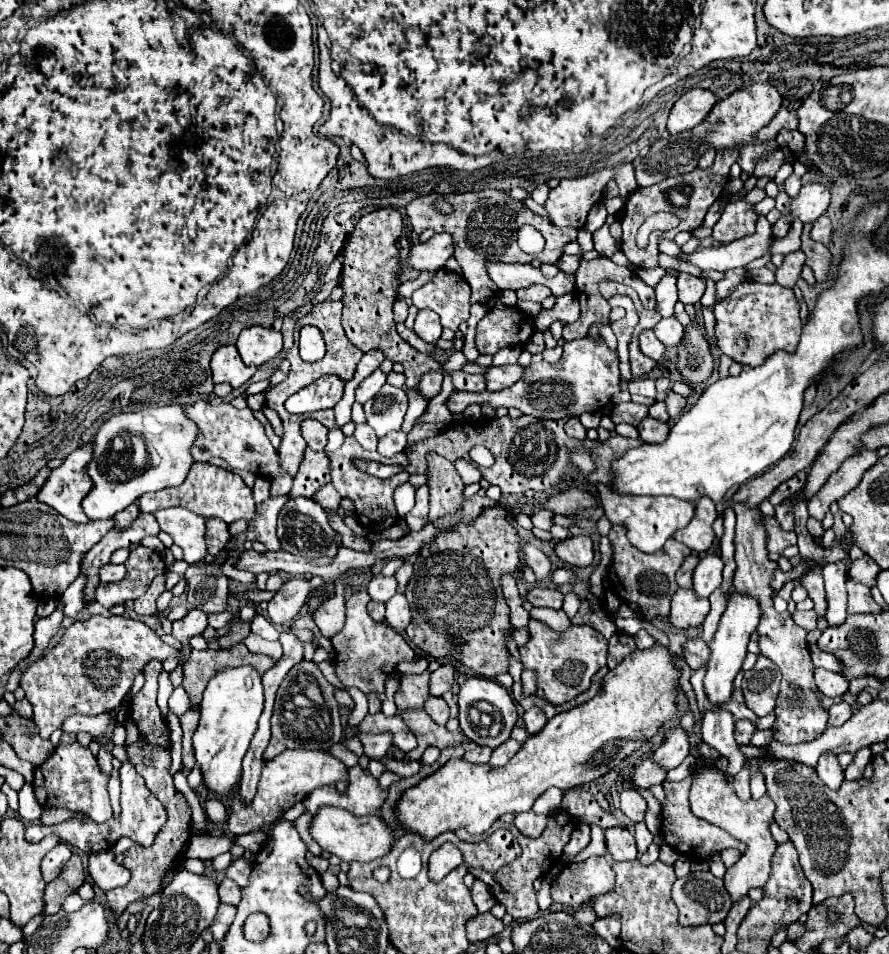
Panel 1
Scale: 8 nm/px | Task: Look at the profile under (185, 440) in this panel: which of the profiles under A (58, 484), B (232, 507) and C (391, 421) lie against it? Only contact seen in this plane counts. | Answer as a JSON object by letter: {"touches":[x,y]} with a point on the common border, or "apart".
{"A":{"touches":[91,480]},"B":{"touches":[168,487]},"C":"apart"}

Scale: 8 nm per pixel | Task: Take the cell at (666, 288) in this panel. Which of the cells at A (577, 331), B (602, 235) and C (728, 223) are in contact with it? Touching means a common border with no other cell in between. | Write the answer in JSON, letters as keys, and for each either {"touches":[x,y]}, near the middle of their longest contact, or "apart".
{"A":{"touches":[655,297]},"B":"apart","C":"apart"}

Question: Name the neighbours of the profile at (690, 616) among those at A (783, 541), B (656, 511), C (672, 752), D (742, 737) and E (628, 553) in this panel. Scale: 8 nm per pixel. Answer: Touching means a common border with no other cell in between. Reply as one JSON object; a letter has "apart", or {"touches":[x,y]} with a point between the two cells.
{"A":"apart","B":"apart","C":"apart","D":"apart","E":{"touches":[670,602]}}

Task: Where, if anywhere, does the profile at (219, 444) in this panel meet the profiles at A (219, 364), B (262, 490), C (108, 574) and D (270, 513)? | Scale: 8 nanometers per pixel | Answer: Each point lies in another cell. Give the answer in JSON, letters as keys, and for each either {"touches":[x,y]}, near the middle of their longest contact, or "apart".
{"A":"apart","B":{"touches":[268,481]},"C":"apart","D":{"touches":[279,495]}}

